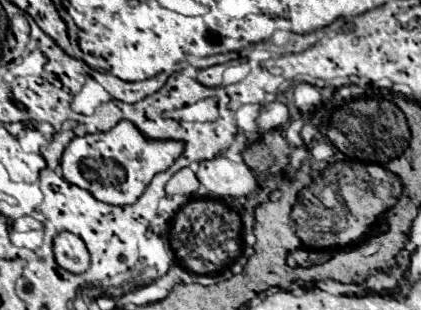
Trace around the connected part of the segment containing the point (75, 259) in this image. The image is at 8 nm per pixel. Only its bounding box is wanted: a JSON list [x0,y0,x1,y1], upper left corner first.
[53,232,89,274]

